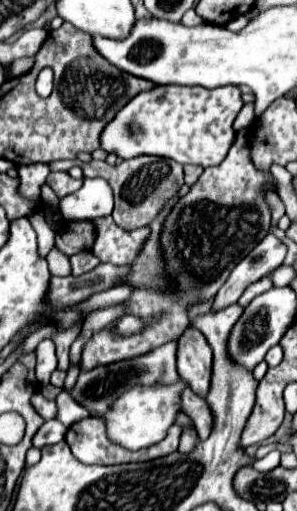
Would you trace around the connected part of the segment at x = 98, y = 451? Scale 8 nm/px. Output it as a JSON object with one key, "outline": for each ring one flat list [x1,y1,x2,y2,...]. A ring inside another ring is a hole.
{"outline":[[85,418,77,424,73,424,69,430,67,430,67,444,73,452,73,456,83,462,83,464,101,464,101,466,109,466,109,464,127,464,127,462,149,462,153,458,161,458,165,454,171,454,177,450,179,446,179,438,181,438,181,432,183,428,179,424,173,424,169,428,169,434,165,440,161,440,159,444,151,446,151,448,145,448,145,450,139,450,139,452,131,452,131,450,125,450,121,446,115,446,113,442,107,440,105,436,105,422,101,422,101,418]]}

